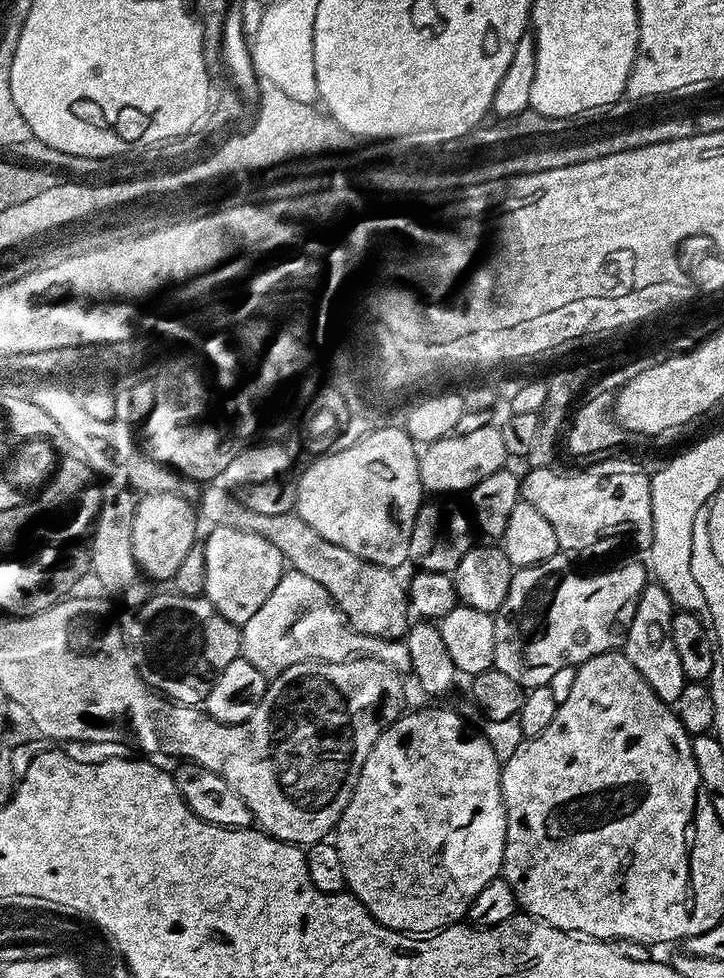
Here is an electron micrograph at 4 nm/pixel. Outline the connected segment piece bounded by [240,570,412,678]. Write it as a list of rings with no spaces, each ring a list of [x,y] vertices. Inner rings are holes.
[[[285,571],[284,577],[274,586],[270,598],[258,606],[254,618],[250,618],[242,626],[240,634],[240,650],[243,659],[258,666],[262,674],[269,678],[282,674],[290,666],[307,660],[347,660],[353,656],[373,656],[389,664],[396,672],[411,673],[410,650],[403,639],[383,640],[355,632],[348,627],[336,604],[306,574]]]

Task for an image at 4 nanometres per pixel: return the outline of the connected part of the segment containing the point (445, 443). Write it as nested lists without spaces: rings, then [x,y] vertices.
[[[487,424],[482,430],[473,430],[471,434],[450,435],[433,444],[427,445],[419,453],[420,481],[429,493],[464,492],[467,493],[475,484],[482,482],[486,474],[494,474],[505,467],[509,459],[506,442],[502,440],[500,428]]]

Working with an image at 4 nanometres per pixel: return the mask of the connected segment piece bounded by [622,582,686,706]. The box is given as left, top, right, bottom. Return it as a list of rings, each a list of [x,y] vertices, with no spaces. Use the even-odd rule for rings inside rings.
[[[649,582],[638,598],[634,618],[630,622],[628,633],[624,635],[622,645],[624,656],[632,663],[634,670],[638,670],[642,678],[646,678],[650,690],[654,690],[660,701],[669,706],[676,705],[678,694],[682,694],[682,686],[686,682],[678,650],[674,650],[674,638],[670,638],[673,611],[670,594],[666,594],[666,590],[660,584]]]

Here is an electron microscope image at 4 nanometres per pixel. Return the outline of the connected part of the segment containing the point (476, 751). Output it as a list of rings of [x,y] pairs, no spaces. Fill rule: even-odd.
[[[420,708],[417,712],[411,710],[405,711],[399,720],[395,720],[389,728],[385,728],[383,734],[378,738],[378,742],[374,742],[374,746],[370,750],[370,754],[366,758],[366,762],[360,767],[360,777],[356,779],[356,784],[352,787],[350,798],[346,802],[346,806],[342,810],[340,820],[336,823],[334,829],[334,843],[338,850],[338,858],[342,858],[342,870],[346,870],[346,888],[356,899],[362,902],[362,906],[368,913],[373,916],[379,924],[385,924],[387,928],[393,928],[396,932],[407,932],[409,934],[431,934],[447,928],[450,924],[463,921],[468,915],[468,907],[470,902],[474,902],[474,898],[478,898],[482,886],[486,886],[486,882],[490,882],[494,877],[501,875],[504,866],[504,843],[506,842],[506,810],[504,809],[504,799],[502,798],[502,790],[500,789],[500,769],[502,761],[494,754],[494,750],[490,750],[490,742],[482,734],[476,736],[472,732],[464,729],[464,720],[456,712],[451,712],[448,708]]]

